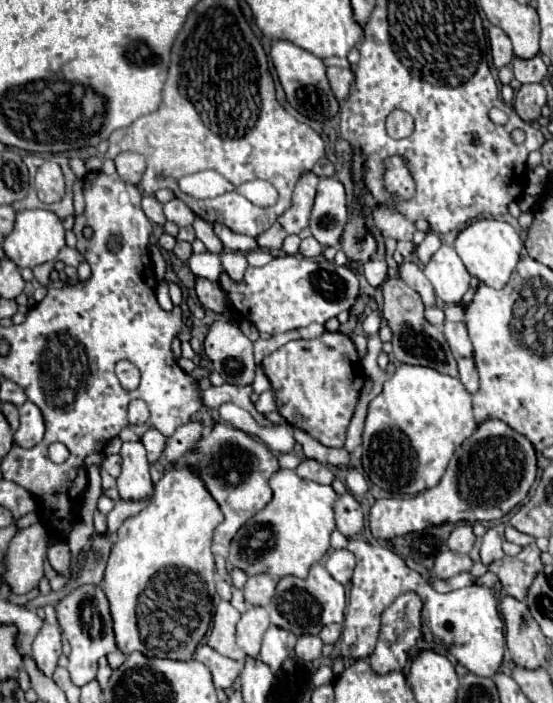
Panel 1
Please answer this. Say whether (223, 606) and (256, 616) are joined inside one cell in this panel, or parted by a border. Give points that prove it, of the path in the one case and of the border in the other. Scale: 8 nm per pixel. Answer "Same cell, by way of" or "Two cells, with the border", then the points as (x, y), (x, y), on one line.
Two cells, with the border (241, 614), (240, 620), (236, 625), (235, 636), (238, 647), (242, 649), (242, 651), (244, 651), (244, 653), (246, 653), (247, 656)

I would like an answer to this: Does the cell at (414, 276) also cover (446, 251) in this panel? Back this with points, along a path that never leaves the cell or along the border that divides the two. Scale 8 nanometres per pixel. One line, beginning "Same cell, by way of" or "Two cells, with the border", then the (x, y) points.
Two cells, with the border (422, 265), (424, 275), (426, 275), (426, 277), (430, 280), (430, 283), (434, 288), (435, 296), (437, 297), (438, 303)

